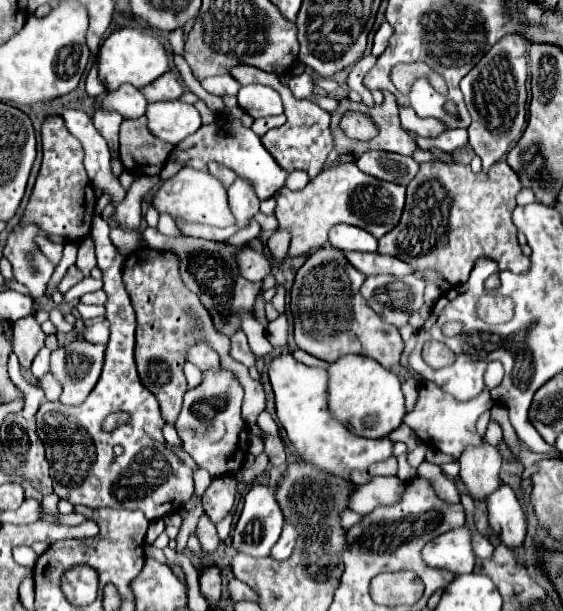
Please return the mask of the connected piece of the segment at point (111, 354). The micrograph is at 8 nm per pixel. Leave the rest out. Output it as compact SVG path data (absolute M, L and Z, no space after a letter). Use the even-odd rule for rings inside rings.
M94 217L92 241L96 245L98 267L104 273L102 281L108 295L104 319L110 325L110 339L106 345L100 381L82 405L62 405L60 401L44 403L36 413L36 433L44 443L54 493L60 499L66 499L72 505L86 505L90 509L140 509L148 521L154 521L162 519L166 513L178 511L182 503L192 497L194 481L192 469L176 457L162 435L162 427L166 423L160 417L160 407L154 395L138 379L134 363L136 315L122 283L124 259L116 251L108 233L108 223L102 217ZM118 411L128 411L132 421L112 433L104 433L100 423L106 415ZM114 445L122 445L124 453L114 455Z

